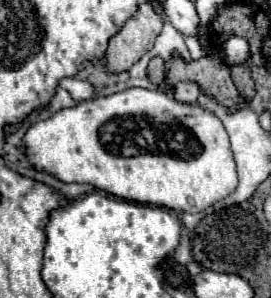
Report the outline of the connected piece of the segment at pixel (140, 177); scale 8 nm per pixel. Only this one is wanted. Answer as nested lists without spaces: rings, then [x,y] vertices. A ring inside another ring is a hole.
[[[126,89],[126,91],[120,91],[120,93],[112,93],[112,95],[106,95],[106,97],[98,97],[98,99],[90,99],[90,101],[78,103],[78,105],[68,107],[68,109],[60,109],[58,113],[54,113],[52,117],[44,119],[44,121],[36,121],[24,133],[24,137],[20,141],[20,149],[22,149],[22,155],[28,161],[30,169],[48,173],[48,175],[56,177],[62,183],[88,183],[88,185],[92,185],[96,189],[102,189],[102,191],[106,191],[110,195],[116,195],[116,197],[122,197],[122,199],[128,199],[128,201],[162,205],[162,207],[168,207],[168,209],[174,209],[174,211],[190,211],[190,213],[202,211],[208,205],[212,205],[212,203],[220,201],[222,197],[226,197],[238,183],[234,155],[230,153],[230,141],[226,137],[226,131],[224,131],[222,123],[216,117],[212,117],[210,113],[204,113],[204,109],[200,109],[196,105],[178,103],[176,99],[168,97],[166,93],[150,91],[150,89]]]

